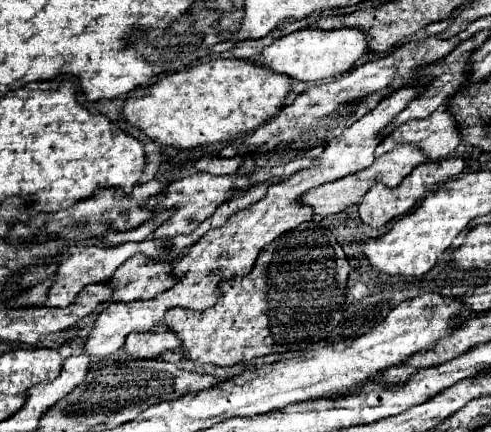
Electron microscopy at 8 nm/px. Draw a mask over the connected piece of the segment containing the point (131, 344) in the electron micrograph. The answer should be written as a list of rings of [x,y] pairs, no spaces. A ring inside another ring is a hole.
[[[164,325],[148,333],[130,333],[126,337],[124,349],[134,357],[134,359],[150,359],[150,357],[160,357],[164,351],[176,349],[178,337],[172,335],[172,331]]]

